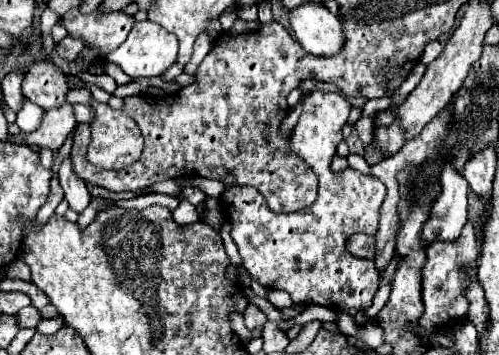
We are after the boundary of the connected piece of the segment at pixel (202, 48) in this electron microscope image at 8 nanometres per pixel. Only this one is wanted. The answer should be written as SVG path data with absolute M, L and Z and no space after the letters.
M201 33L201 35L197 37L197 41L195 41L195 45L193 45L193 57L191 57L189 63L185 65L185 71L187 71L189 75L195 75L195 73L197 73L197 67L199 67L199 63L203 61L203 57L211 51L211 45L213 45L213 41L211 41L209 35Z

